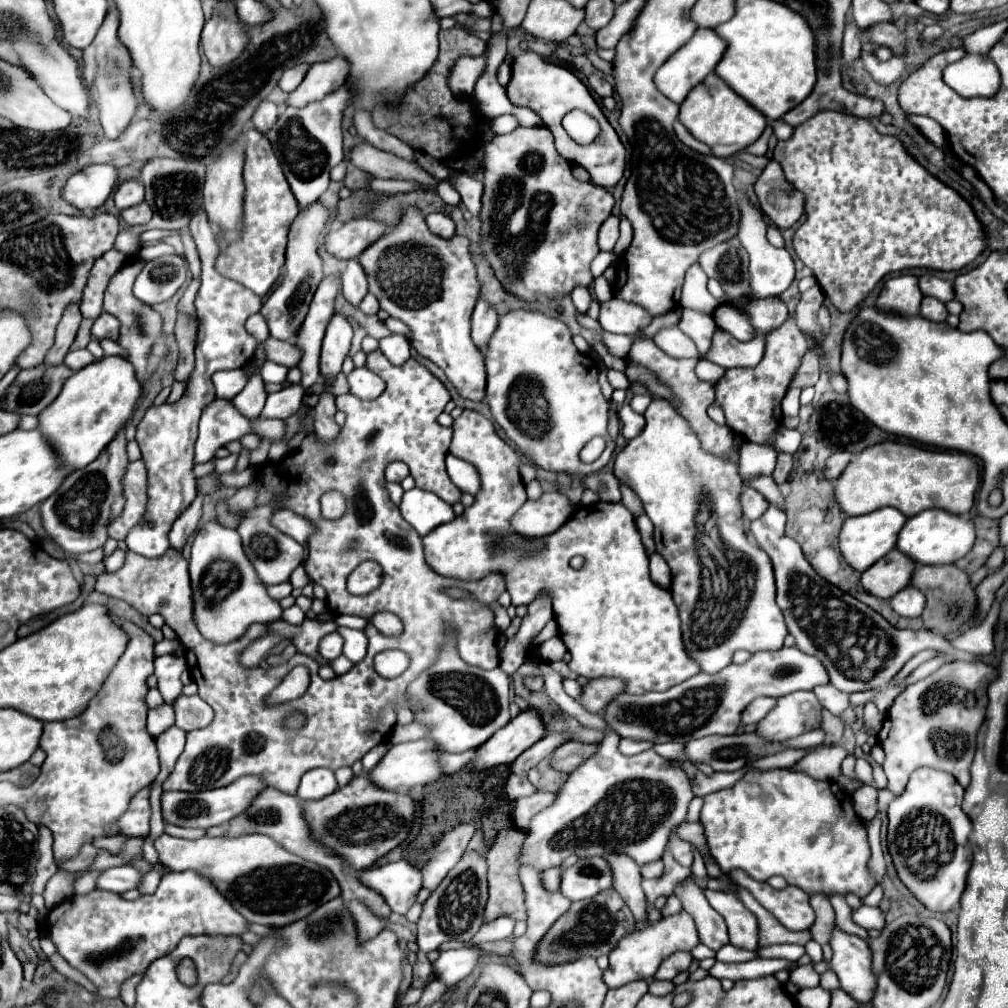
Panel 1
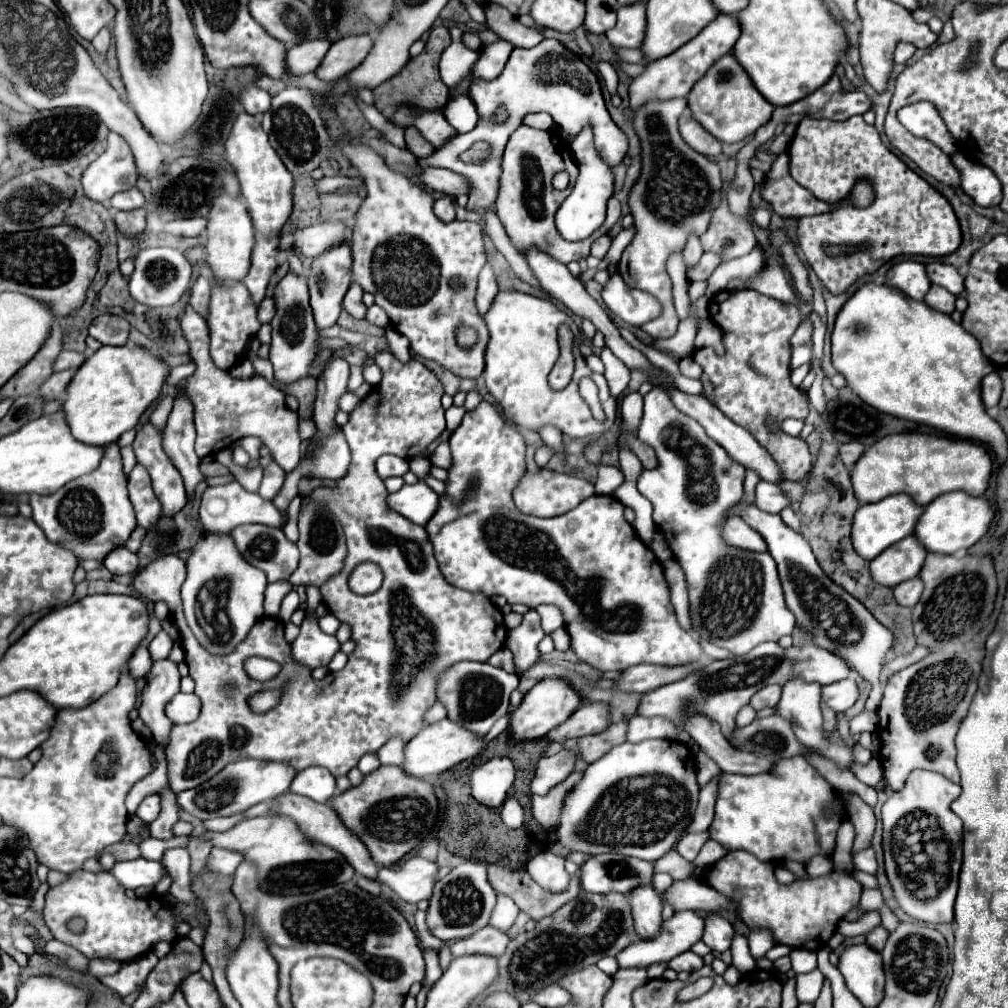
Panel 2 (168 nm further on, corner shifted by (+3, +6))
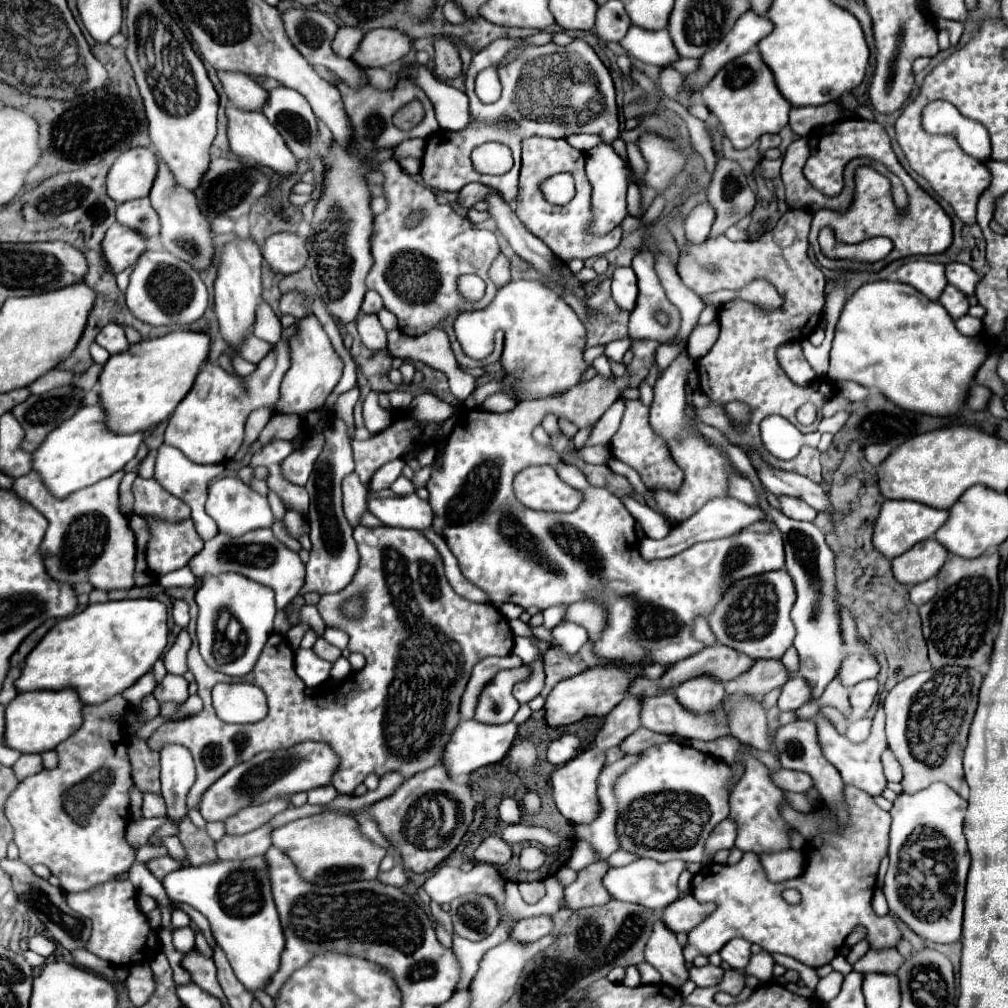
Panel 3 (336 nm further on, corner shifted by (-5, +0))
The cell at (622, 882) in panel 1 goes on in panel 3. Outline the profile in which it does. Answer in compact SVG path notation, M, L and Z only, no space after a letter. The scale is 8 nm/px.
M660 919L658 925L654 925L650 941L646 943L646 961L660 971L664 985L680 989L690 979L682 947L678 945L676 935L670 933Z

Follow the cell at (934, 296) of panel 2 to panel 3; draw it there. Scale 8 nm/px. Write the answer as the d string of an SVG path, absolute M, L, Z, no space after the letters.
M948 285L938 301L946 307L946 311L950 313L952 319L960 319L962 315L968 313L968 307L970 307L968 297L964 293L960 293L954 285Z

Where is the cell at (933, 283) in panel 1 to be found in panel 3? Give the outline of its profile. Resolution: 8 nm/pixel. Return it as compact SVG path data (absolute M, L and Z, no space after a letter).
M948 263L946 265L946 279L948 279L950 285L958 287L962 293L972 295L976 283L980 281L980 275L970 265L964 265L964 263Z

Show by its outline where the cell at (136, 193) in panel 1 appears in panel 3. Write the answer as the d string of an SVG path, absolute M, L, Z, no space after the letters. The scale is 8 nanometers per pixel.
M132 199L126 203L120 203L116 209L116 221L124 227L130 227L138 231L144 237L156 237L160 233L160 221L150 205L150 199Z

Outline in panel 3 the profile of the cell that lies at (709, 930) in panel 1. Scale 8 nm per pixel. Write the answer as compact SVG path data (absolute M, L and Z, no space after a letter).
M732 939L720 951L722 961L730 969L744 969L750 961L750 955L752 955L750 953L750 943L746 943L746 939Z

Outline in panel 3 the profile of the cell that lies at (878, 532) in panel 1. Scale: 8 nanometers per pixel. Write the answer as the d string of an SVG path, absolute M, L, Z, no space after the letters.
M886 501L880 509L876 527L874 527L874 547L884 555L884 557L898 557L906 553L910 547L916 543L934 537L934 533L946 523L948 519L946 509L930 509L928 505L918 505L916 501Z

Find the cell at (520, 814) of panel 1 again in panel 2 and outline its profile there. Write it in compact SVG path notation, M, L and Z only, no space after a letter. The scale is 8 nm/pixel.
M574 771L568 779L552 787L546 795L532 795L532 817L544 827L544 829L554 829L558 825L558 811L562 809L564 795L578 783L582 777L582 771Z

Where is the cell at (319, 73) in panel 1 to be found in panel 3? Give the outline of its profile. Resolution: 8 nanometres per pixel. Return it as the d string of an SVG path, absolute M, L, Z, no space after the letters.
M372 29L362 39L358 53L354 53L354 63L360 67L384 67L402 57L412 49L412 39L400 29Z

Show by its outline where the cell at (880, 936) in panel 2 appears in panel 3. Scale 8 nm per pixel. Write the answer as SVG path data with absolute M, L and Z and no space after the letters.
M884 949L884 951L868 951L860 961L854 963L854 971L860 973L886 973L896 975L900 965L904 963L904 957L896 949Z

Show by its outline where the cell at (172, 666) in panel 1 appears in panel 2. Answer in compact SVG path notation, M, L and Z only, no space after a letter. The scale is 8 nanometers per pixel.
M160 659L152 663L146 675L146 687L142 691L140 719L152 729L156 743L168 743L172 729L170 719L164 713L168 701L180 691L180 673L174 661Z

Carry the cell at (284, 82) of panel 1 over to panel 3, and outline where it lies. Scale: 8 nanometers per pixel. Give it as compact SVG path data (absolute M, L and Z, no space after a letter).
M340 27L336 37L334 37L332 49L334 49L334 53L338 53L338 57L350 59L356 53L362 39L364 39L362 29L358 29L358 27Z

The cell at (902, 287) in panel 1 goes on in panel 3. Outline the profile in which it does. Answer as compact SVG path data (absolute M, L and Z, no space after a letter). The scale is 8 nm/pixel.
M908 261L896 271L896 279L900 283L908 283L920 293L924 293L928 299L936 301L944 287L948 285L944 275L942 263L930 263L930 261Z

